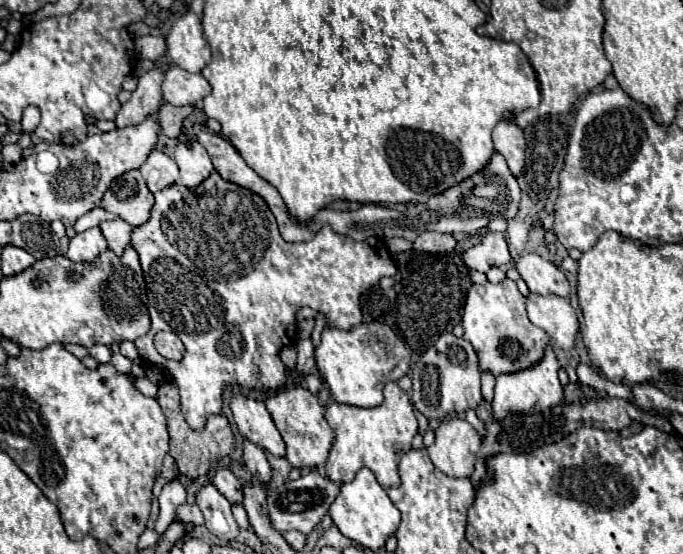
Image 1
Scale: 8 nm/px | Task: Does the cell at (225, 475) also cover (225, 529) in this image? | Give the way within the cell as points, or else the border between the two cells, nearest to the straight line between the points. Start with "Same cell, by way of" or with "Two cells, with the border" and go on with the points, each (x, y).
Two cells, with the border (210, 481), (232, 505)

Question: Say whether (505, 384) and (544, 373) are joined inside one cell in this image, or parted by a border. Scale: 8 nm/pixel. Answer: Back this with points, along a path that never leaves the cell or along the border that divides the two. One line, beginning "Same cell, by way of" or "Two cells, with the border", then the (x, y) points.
Same cell, by way of (524, 379)

